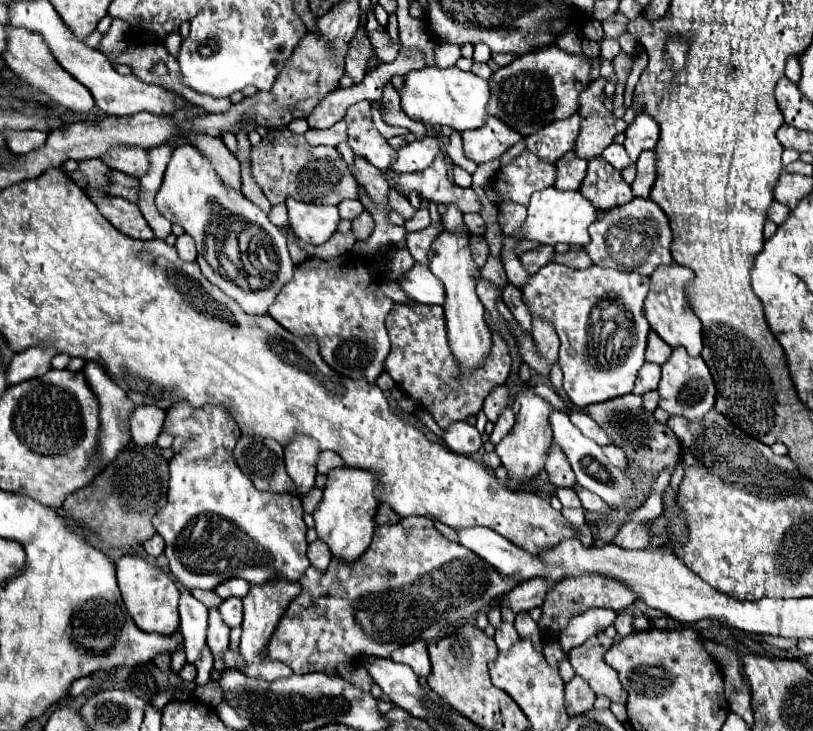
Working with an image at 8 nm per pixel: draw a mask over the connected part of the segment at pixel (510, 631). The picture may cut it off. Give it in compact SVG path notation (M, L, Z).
M502 621L502 625L496 629L496 635L494 635L494 641L496 641L496 645L498 645L500 651L510 649L510 645L516 643L518 639L520 637L518 637L514 625L512 623L506 623L506 621Z

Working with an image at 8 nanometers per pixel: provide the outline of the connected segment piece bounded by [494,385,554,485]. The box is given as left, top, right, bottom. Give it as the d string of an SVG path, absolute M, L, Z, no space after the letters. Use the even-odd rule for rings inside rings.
M530 385L522 387L516 393L512 407L514 407L514 413L516 413L516 423L514 423L512 431L500 441L500 445L496 445L494 451L502 459L502 465L508 469L508 473L512 473L510 481L520 485L520 483L528 483L530 479L534 479L544 469L544 459L546 459L548 447L552 443L552 427L550 427L548 417L552 415L554 409Z

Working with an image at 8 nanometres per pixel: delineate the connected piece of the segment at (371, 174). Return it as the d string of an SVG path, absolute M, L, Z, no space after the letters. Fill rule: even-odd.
M356 157L354 165L352 165L352 175L354 175L356 181L368 191L368 195L370 195L376 203L380 203L382 207L388 209L388 203L386 203L384 197L388 195L390 185L388 185L386 177L384 177L372 163L368 163L364 157Z

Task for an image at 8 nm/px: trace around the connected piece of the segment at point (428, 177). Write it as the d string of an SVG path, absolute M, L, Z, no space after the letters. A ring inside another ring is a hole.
M440 155L424 173L404 175L404 173L390 171L390 181L396 187L396 191L406 195L406 197L412 191L416 191L426 201L446 203L446 205L452 203L462 213L470 213L470 211L478 211L480 209L480 201L478 201L476 193L470 187L462 189L462 187L454 185L452 181L448 181L444 155Z

